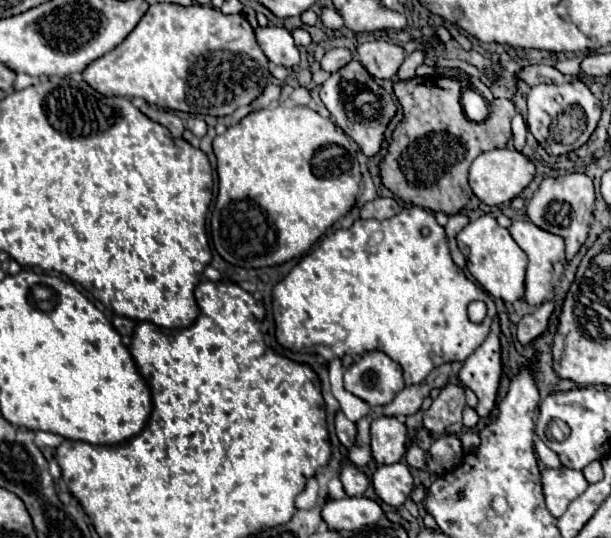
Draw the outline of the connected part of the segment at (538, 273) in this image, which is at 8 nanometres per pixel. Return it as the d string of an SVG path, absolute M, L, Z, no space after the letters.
M518 220L512 222L510 226L510 234L516 240L516 244L526 252L528 256L528 270L526 270L526 300L528 304L542 304L548 300L548 296L552 294L554 286L558 284L558 280L562 278L564 270L566 270L566 244L564 238L546 232L542 228L538 228L536 224L528 222L528 220Z

